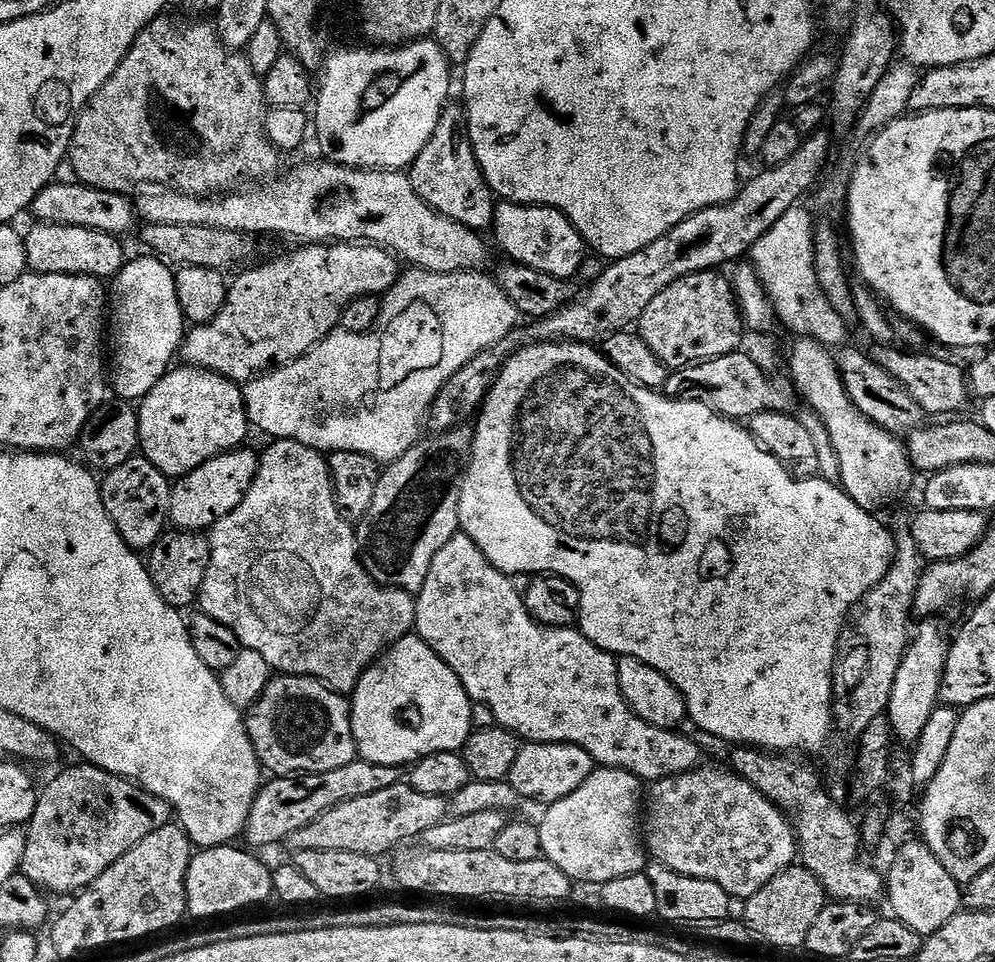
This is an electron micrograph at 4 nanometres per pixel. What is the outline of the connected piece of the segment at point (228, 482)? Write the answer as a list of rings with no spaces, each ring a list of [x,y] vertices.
[[[241,446],[231,452],[223,452],[210,462],[179,477],[172,484],[172,497],[168,507],[171,527],[181,532],[197,534],[213,528],[218,521],[226,518],[226,514],[230,514],[230,510],[234,510],[234,506],[238,506],[238,502],[242,502],[242,498],[246,498],[256,477],[257,467],[257,453],[252,453],[248,446]]]

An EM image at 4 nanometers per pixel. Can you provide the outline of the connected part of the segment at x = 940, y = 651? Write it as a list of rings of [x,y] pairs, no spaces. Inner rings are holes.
[[[924,622],[920,633],[911,637],[907,650],[904,652],[902,662],[898,666],[898,674],[894,674],[894,690],[890,690],[890,702],[886,717],[897,741],[908,740],[914,742],[926,722],[938,707],[940,686],[944,677],[944,667],[950,647],[950,636],[947,636],[936,622]]]

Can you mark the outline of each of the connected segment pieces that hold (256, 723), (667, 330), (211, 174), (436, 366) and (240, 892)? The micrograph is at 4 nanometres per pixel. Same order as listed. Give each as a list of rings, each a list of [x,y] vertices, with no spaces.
[[[273,675],[258,702],[247,713],[246,723],[250,742],[261,765],[277,777],[338,770],[338,766],[350,766],[350,762],[358,759],[349,701],[313,676]]]
[[[713,270],[678,278],[678,282],[666,286],[640,315],[638,335],[668,369],[722,358],[741,347],[740,339],[746,336],[744,320],[736,305],[731,279],[720,275],[724,274]]]
[[[157,18],[145,26],[142,34],[138,34],[132,49],[126,54],[122,66],[118,66],[118,70],[114,70],[110,82],[106,82],[106,86],[102,86],[102,90],[98,90],[98,94],[94,94],[94,98],[90,98],[87,106],[80,111],[80,116],[76,119],[76,129],[72,135],[72,145],[68,147],[67,154],[70,164],[72,160],[72,172],[76,175],[73,177],[79,183],[87,184],[89,188],[101,188],[107,192],[128,194],[131,193],[130,190],[135,184],[152,184],[148,186],[159,186],[164,190],[184,192],[188,196],[205,198],[212,198],[217,194],[228,194],[249,182],[264,182],[275,177],[281,171],[280,160],[282,160],[282,156],[269,142],[268,134],[264,131],[266,115],[264,85],[261,77],[252,68],[247,55],[227,48],[220,41],[220,36],[211,23],[179,24],[176,20],[164,19]]]
[[[409,267],[396,280],[396,285],[389,292],[383,293],[380,301],[380,317],[376,319],[376,326],[369,333],[354,334],[337,330],[328,335],[322,342],[318,342],[302,358],[290,362],[285,368],[273,368],[271,372],[257,376],[254,380],[249,380],[243,385],[244,408],[248,411],[248,423],[253,429],[261,428],[266,435],[272,436],[273,441],[297,440],[302,442],[302,446],[315,448],[317,452],[331,454],[333,452],[353,452],[354,454],[366,454],[366,458],[376,461],[381,466],[392,464],[406,450],[410,450],[421,439],[422,431],[420,427],[426,424],[426,417],[432,409],[436,396],[443,390],[444,384],[462,366],[466,366],[475,355],[501,342],[511,331],[518,327],[521,319],[521,312],[515,308],[514,302],[506,296],[499,285],[494,282],[490,275],[483,276],[483,271],[475,272],[428,272],[424,268]]]
[[[225,846],[222,848],[209,848],[200,850],[193,855],[192,863],[188,865],[186,874],[186,894],[188,903],[193,909],[208,908],[212,916],[220,912],[220,908],[232,912],[235,908],[248,908],[251,904],[260,904],[263,900],[272,900],[274,893],[272,890],[271,867],[264,864],[256,864],[252,872],[243,876],[239,868],[244,864],[244,852],[237,846]]]

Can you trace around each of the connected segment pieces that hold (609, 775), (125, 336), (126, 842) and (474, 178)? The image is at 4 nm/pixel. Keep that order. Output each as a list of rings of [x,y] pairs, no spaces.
[[[597,767],[595,771],[586,778],[586,782],[583,782],[578,790],[574,790],[572,794],[566,798],[562,798],[561,801],[556,801],[553,804],[547,805],[545,812],[548,813],[545,814],[544,821],[539,821],[538,824],[541,834],[541,850],[543,855],[550,862],[554,862],[554,866],[558,866],[558,870],[565,872],[574,882],[580,883],[581,880],[582,883],[593,884],[593,886],[605,884],[614,878],[622,878],[626,874],[638,874],[639,872],[645,871],[646,845],[642,835],[642,792],[640,796],[640,788],[642,788],[642,781],[626,770],[622,770],[621,768]]]
[[[151,254],[143,255],[137,260],[129,259],[111,281],[112,288],[110,284],[110,388],[124,402],[139,402],[158,386],[160,379],[173,367],[172,359],[175,356],[177,359],[186,335],[186,321],[178,302],[176,272],[165,261]]]
[[[87,762],[76,763],[80,764],[58,773],[45,788],[43,785],[42,791],[36,797],[36,809],[32,819],[26,825],[28,841],[20,872],[48,894],[83,892],[103,872],[110,870],[110,866],[114,866],[118,858],[134,850],[134,846],[138,846],[142,838],[154,834],[154,830],[169,827],[174,820],[172,807],[165,800],[150,794],[133,780],[115,776]]]
[[[445,107],[444,113],[434,126],[430,142],[418,154],[410,169],[412,189],[438,214],[458,222],[473,232],[483,233],[492,228],[494,215],[494,193],[484,180],[482,170],[476,161],[472,143],[468,137],[466,113],[463,107]]]

